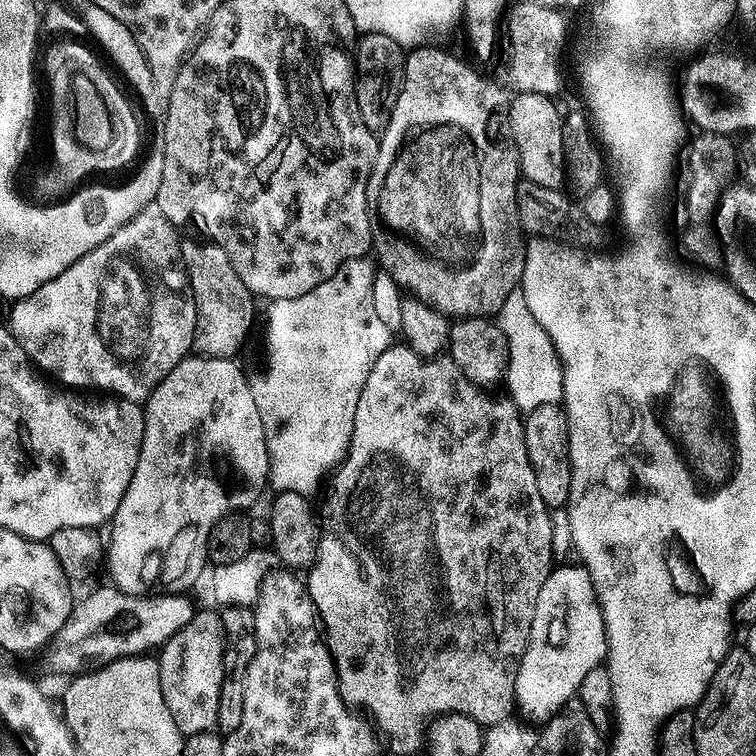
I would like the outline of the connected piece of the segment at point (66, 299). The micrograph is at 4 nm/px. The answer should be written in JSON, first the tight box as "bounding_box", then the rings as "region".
{"bounding_box":[6,202,196,401],"region":[[[155,202],[147,204],[142,211],[134,214],[134,218],[130,218],[130,222],[126,222],[126,226],[114,230],[114,234],[110,234],[110,238],[106,238],[106,242],[102,242],[102,246],[98,246],[94,250],[90,250],[90,254],[78,258],[78,262],[74,262],[74,266],[62,270],[62,274],[58,274],[58,278],[50,278],[50,282],[38,286],[38,290],[34,290],[34,294],[23,296],[20,300],[15,301],[11,305],[12,317],[6,321],[6,324],[12,337],[20,343],[22,350],[28,355],[28,359],[32,361],[33,365],[41,373],[49,372],[50,375],[57,376],[64,383],[61,385],[72,390],[101,388],[101,393],[115,394],[121,400],[147,401],[148,395],[162,383],[166,374],[170,374],[170,370],[174,370],[174,366],[178,366],[178,362],[182,362],[184,357],[193,351],[196,298],[192,295],[192,288],[188,284],[188,271],[184,268],[184,259],[180,249],[182,236],[181,233],[176,232],[179,232],[177,225],[172,224],[170,218],[166,218],[166,214],[162,214],[162,206],[158,206]]]}

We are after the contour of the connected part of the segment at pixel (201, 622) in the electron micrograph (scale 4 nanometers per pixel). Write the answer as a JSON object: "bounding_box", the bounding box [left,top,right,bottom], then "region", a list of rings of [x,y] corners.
{"bounding_box":[158,611,224,738],"region":[[[197,611],[196,616],[159,649],[158,659],[162,678],[162,698],[166,698],[166,707],[174,717],[174,726],[178,726],[178,730],[185,738],[213,731],[216,728],[218,698],[222,698],[224,677],[224,631],[219,611]]]}

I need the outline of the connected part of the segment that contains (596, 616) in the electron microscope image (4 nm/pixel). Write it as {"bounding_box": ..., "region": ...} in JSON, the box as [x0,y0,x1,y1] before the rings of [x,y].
{"bounding_box":[516,563,608,722],"region":[[[579,563],[553,567],[552,573],[538,593],[538,602],[534,606],[534,626],[530,626],[530,642],[526,654],[520,663],[519,678],[516,683],[516,708],[519,715],[531,721],[547,722],[566,702],[570,702],[579,693],[582,680],[590,670],[601,667],[608,655],[608,635],[602,618],[600,603],[594,590],[594,582],[588,569]]]}

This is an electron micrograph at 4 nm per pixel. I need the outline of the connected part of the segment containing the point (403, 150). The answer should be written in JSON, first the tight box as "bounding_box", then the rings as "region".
{"bounding_box":[368,47,526,318],"region":[[[413,47],[405,55],[404,77],[400,83],[400,93],[394,102],[390,122],[378,136],[380,149],[368,183],[368,198],[374,213],[372,226],[374,256],[379,267],[388,272],[405,293],[419,297],[431,308],[437,308],[444,316],[449,318],[466,316],[492,318],[502,310],[504,304],[513,299],[512,291],[515,293],[519,289],[526,251],[526,233],[520,227],[520,202],[518,199],[522,173],[518,146],[512,137],[512,123],[508,113],[510,96],[509,93],[504,93],[494,81],[487,80],[480,72],[475,72],[466,61],[459,60],[458,57],[451,56],[450,53],[443,52],[440,48],[424,47]]]}

